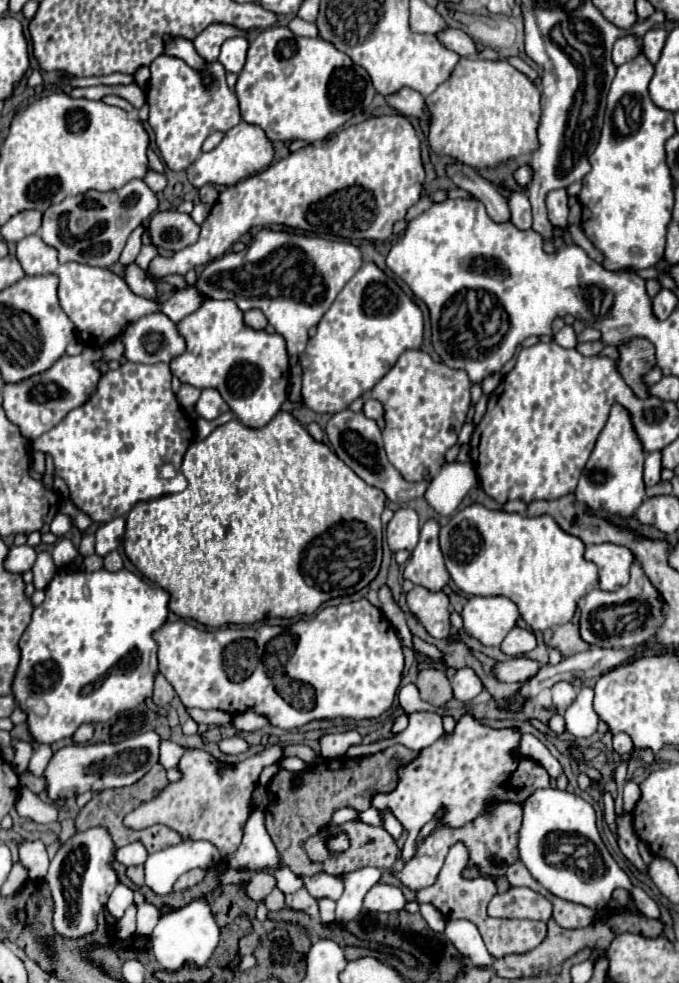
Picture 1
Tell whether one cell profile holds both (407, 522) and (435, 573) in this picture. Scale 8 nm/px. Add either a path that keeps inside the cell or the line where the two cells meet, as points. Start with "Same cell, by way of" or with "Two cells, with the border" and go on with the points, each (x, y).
Two cells, with the border (405, 566), (407, 564), (407, 561), (410, 559), (411, 552), (415, 550), (415, 547), (419, 542), (421, 525)

